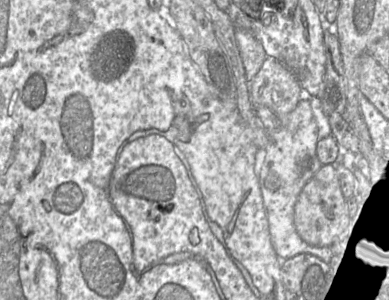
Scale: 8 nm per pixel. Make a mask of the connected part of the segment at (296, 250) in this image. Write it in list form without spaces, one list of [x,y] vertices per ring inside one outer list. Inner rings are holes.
[[[312,97],[310,101],[300,100],[295,109],[280,120],[281,125],[278,129],[267,131],[269,141],[265,147],[266,157],[258,174],[272,247],[281,260],[299,254],[311,254],[329,263],[338,254],[333,247],[307,244],[296,231],[294,214],[300,193],[322,166],[316,155],[316,146],[320,139],[331,136],[330,124],[323,112],[319,97]]]

